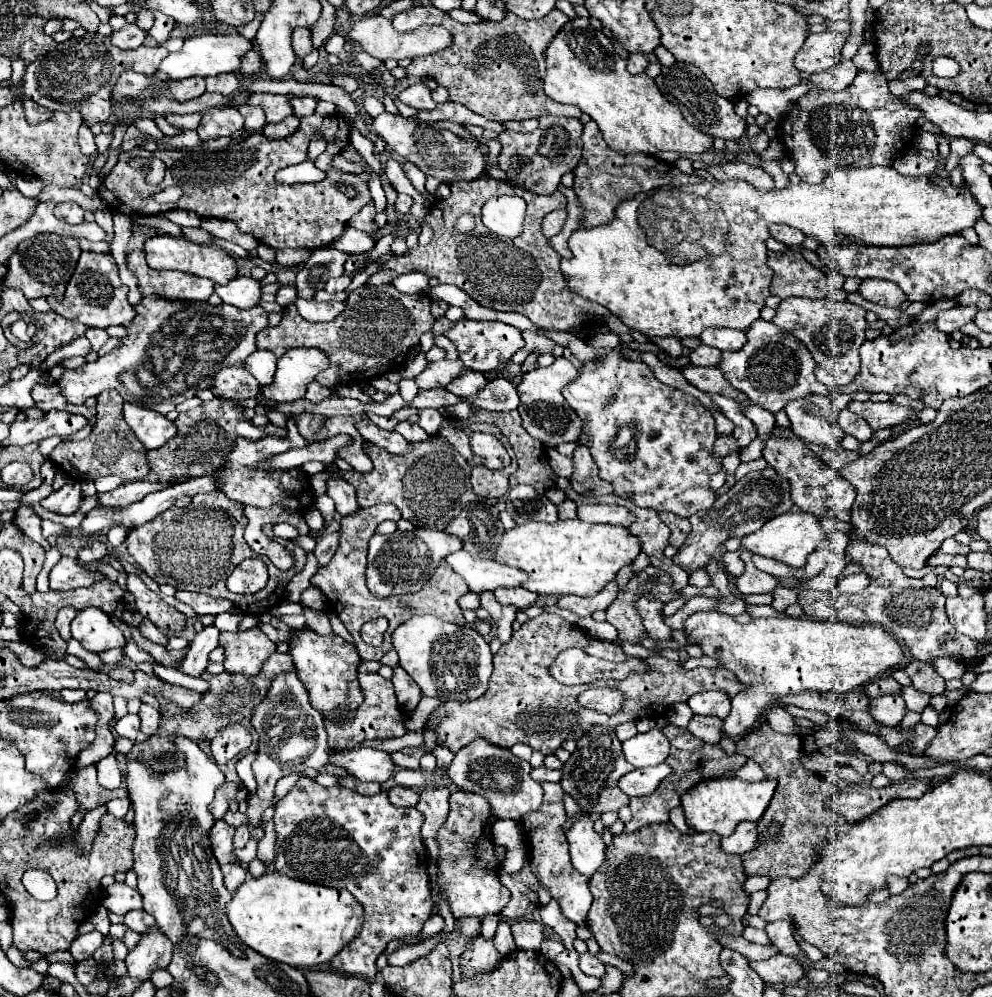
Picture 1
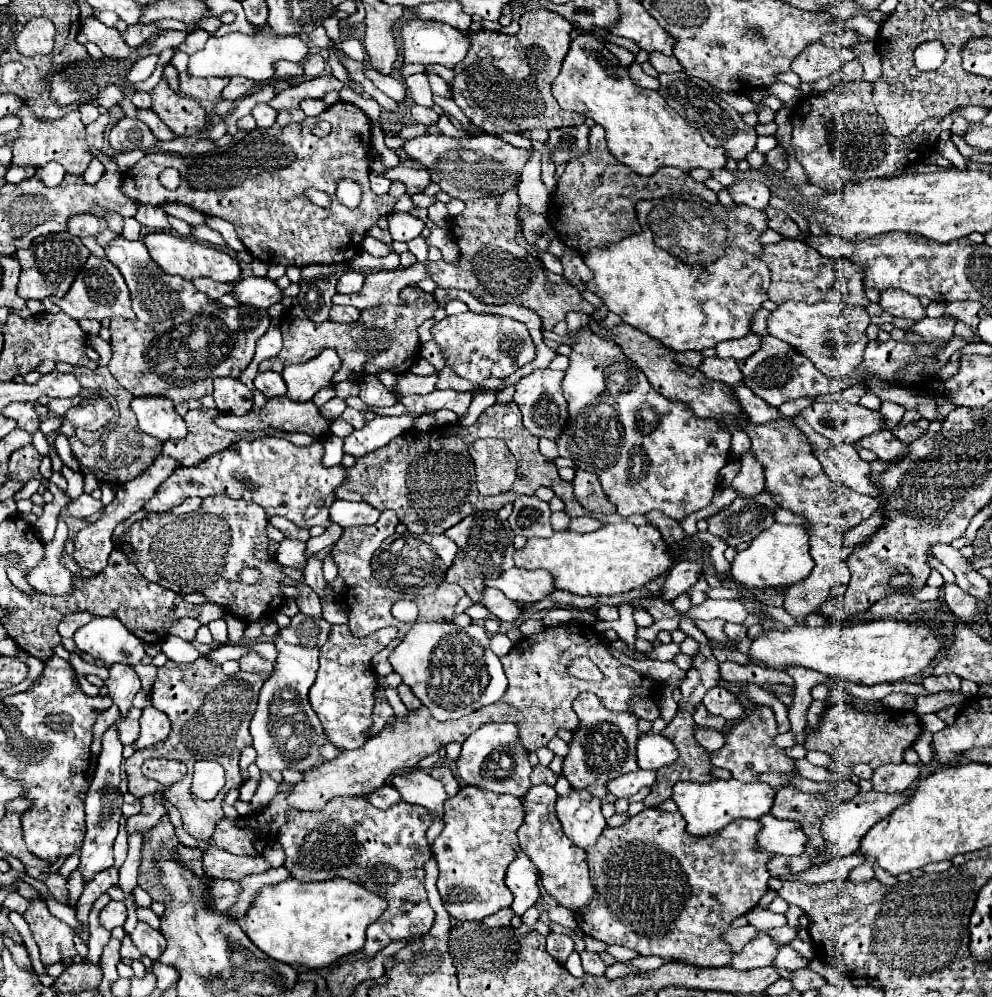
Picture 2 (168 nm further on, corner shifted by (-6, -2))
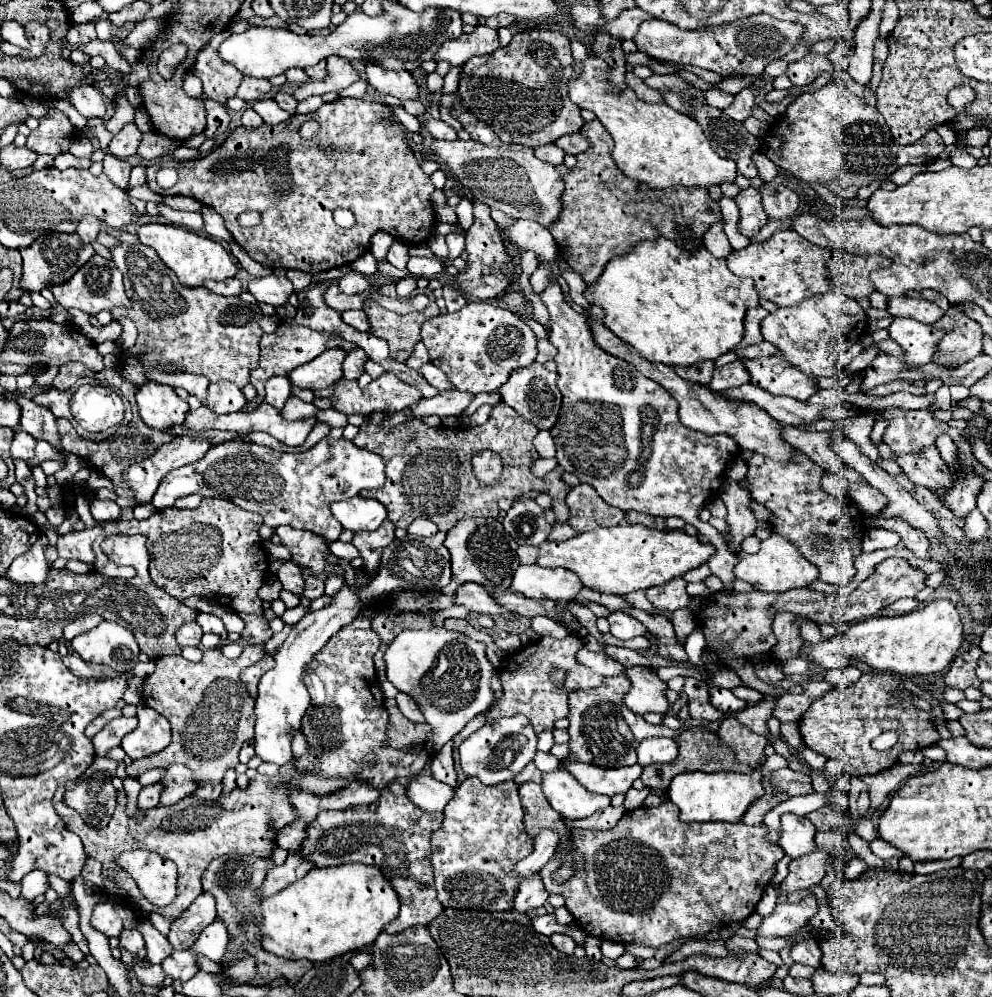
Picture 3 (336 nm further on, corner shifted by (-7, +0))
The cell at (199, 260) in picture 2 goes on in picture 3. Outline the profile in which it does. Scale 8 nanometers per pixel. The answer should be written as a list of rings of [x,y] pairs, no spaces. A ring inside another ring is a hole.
[[[145,224],[137,230],[137,236],[141,244],[151,246],[159,258],[177,274],[183,286],[201,286],[207,278],[211,280],[227,280],[233,278],[239,270],[237,262],[231,258],[231,254],[215,240],[189,232],[181,226],[171,224]]]

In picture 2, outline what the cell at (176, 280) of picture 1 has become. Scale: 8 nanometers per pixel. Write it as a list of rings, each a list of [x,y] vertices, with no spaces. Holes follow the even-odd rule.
[[[198,278],[192,282],[196,288],[200,288],[200,292],[204,292],[208,298],[212,300],[218,300],[222,298],[224,294],[230,294],[232,292],[232,284],[222,284],[222,282],[214,282],[214,280],[208,280],[208,278]]]

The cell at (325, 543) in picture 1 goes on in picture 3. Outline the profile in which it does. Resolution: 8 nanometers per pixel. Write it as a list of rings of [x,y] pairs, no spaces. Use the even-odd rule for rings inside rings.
[[[311,574],[305,578],[305,586],[307,588],[303,592],[303,598],[307,598],[307,600],[315,600],[315,598],[319,598],[319,596],[325,594],[325,582],[311,578]]]

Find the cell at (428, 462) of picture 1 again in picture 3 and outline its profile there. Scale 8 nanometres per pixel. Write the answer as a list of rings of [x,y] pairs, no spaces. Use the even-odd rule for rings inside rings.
[[[505,402],[495,406],[487,424],[475,428],[427,428],[421,420],[409,420],[393,430],[381,430],[381,416],[385,416],[385,412],[365,416],[353,444],[383,458],[387,466],[387,482],[377,490],[363,490],[359,496],[379,500],[387,510],[387,518],[397,528],[409,528],[409,524],[421,516],[435,522],[441,532],[451,530],[467,516],[497,518],[497,502],[501,498],[517,500],[531,490],[545,492],[553,498],[557,522],[569,520],[569,506],[565,504],[569,486],[561,480],[563,470],[555,468],[545,478],[533,476],[531,464],[537,460],[533,438],[539,430],[535,430],[535,424],[521,418],[511,406],[505,406]],[[481,448],[491,448],[503,458],[503,474],[493,486],[483,486],[471,472],[471,456]]]

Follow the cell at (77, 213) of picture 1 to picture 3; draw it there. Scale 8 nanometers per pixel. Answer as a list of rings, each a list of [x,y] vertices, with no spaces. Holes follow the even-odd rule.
[[[83,218],[79,224],[77,224],[77,234],[83,242],[93,242],[99,234],[99,228],[101,228],[101,220],[99,218]]]

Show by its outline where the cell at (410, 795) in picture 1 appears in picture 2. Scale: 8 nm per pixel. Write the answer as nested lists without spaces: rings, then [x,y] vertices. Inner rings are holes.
[[[382,786],[382,788],[376,788],[374,792],[370,792],[368,796],[366,796],[366,800],[372,804],[372,806],[376,806],[376,808],[390,808],[392,804],[398,804],[400,800],[402,800],[402,796],[400,796],[400,792],[396,792],[396,788],[394,786]]]

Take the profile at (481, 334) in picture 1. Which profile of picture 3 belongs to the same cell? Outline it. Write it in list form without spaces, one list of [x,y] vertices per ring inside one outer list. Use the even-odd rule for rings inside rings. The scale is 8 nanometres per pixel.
[[[469,302],[455,314],[443,314],[421,326],[421,340],[429,350],[431,362],[441,366],[459,390],[495,392],[515,368],[529,366],[537,358],[537,338],[533,330],[513,312],[489,302]]]

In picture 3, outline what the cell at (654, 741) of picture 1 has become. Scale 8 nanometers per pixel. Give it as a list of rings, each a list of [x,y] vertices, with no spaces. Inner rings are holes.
[[[647,738],[637,746],[641,766],[655,762],[673,762],[677,758],[677,744],[673,738]]]

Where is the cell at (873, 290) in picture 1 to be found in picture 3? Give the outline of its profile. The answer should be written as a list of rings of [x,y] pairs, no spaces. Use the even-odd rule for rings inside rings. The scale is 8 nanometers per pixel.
[[[891,296],[887,300],[887,312],[891,316],[901,316],[901,318],[915,318],[923,324],[933,324],[937,318],[943,316],[943,310],[925,300],[925,298],[913,298],[913,296]]]

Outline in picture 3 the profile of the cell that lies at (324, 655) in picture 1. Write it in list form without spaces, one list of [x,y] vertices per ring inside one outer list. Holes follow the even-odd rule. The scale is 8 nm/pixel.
[[[363,610],[359,618],[355,618],[349,626],[343,626],[327,644],[325,648],[313,658],[309,664],[307,676],[305,676],[305,686],[311,694],[311,708],[303,716],[303,734],[307,736],[311,744],[311,752],[307,756],[301,756],[295,760],[297,768],[311,770],[321,776],[353,776],[361,774],[361,780],[369,782],[371,786],[385,786],[395,778],[413,778],[417,776],[423,766],[429,760],[429,754],[425,748],[413,750],[413,752],[403,752],[403,750],[393,750],[387,748],[385,742],[385,730],[387,730],[387,710],[383,708],[383,694],[379,688],[379,682],[375,680],[375,664],[373,656],[381,646],[381,638],[377,638],[375,630],[371,628],[371,610]],[[377,758],[377,766],[369,766],[371,760]]]

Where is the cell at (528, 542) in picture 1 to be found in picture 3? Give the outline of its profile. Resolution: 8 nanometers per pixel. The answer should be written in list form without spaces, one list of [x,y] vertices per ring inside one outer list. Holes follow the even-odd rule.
[[[617,524],[583,532],[565,542],[543,542],[539,546],[537,564],[547,568],[567,568],[581,578],[585,588],[597,592],[629,594],[683,576],[687,570],[707,562],[711,554],[715,554],[711,544],[701,544],[697,536],[689,536],[683,530],[659,532],[643,524]]]

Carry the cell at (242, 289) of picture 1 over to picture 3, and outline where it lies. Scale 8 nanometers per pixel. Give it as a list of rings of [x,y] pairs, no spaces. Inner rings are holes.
[[[271,274],[265,278],[253,278],[249,282],[249,292],[255,296],[257,302],[281,306],[293,294],[293,284],[285,276],[279,278],[275,274]]]

